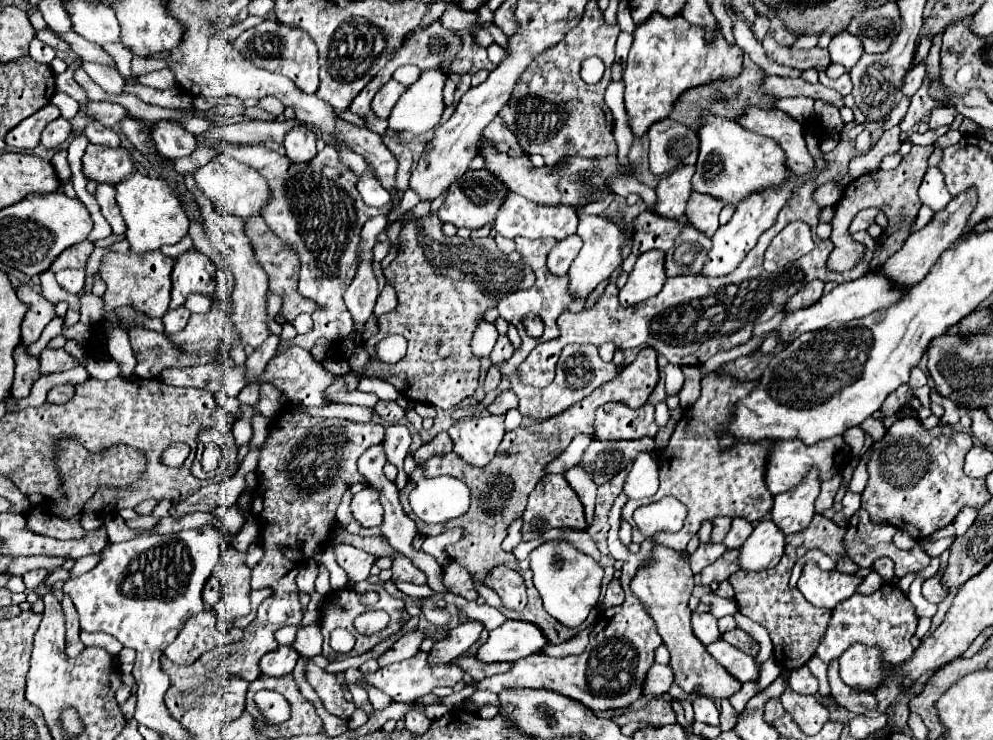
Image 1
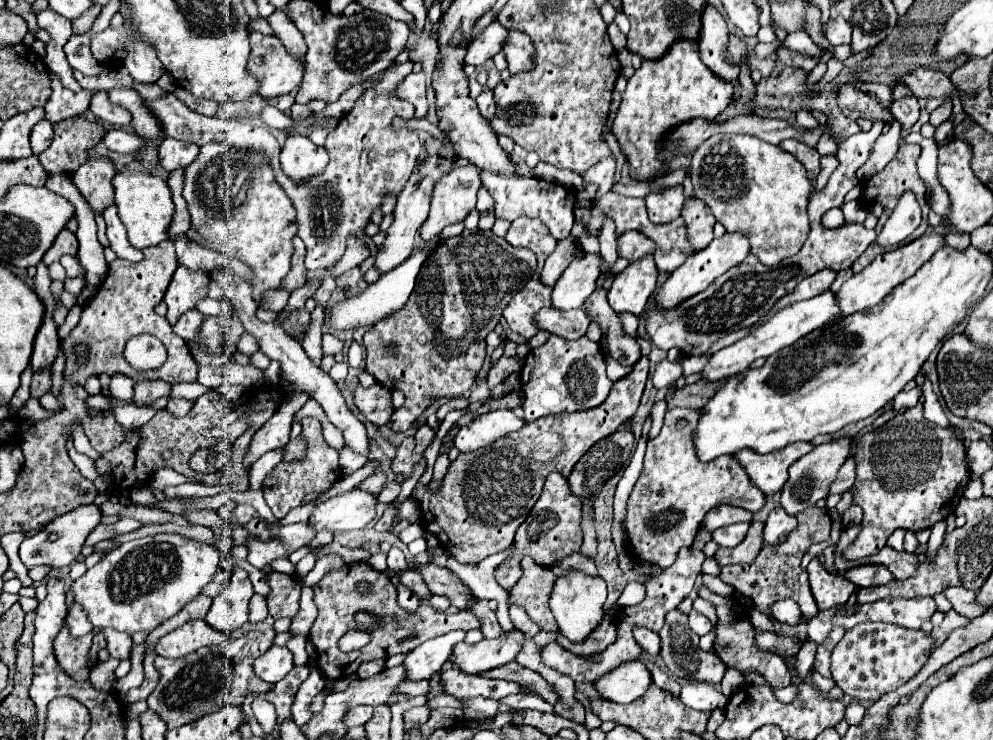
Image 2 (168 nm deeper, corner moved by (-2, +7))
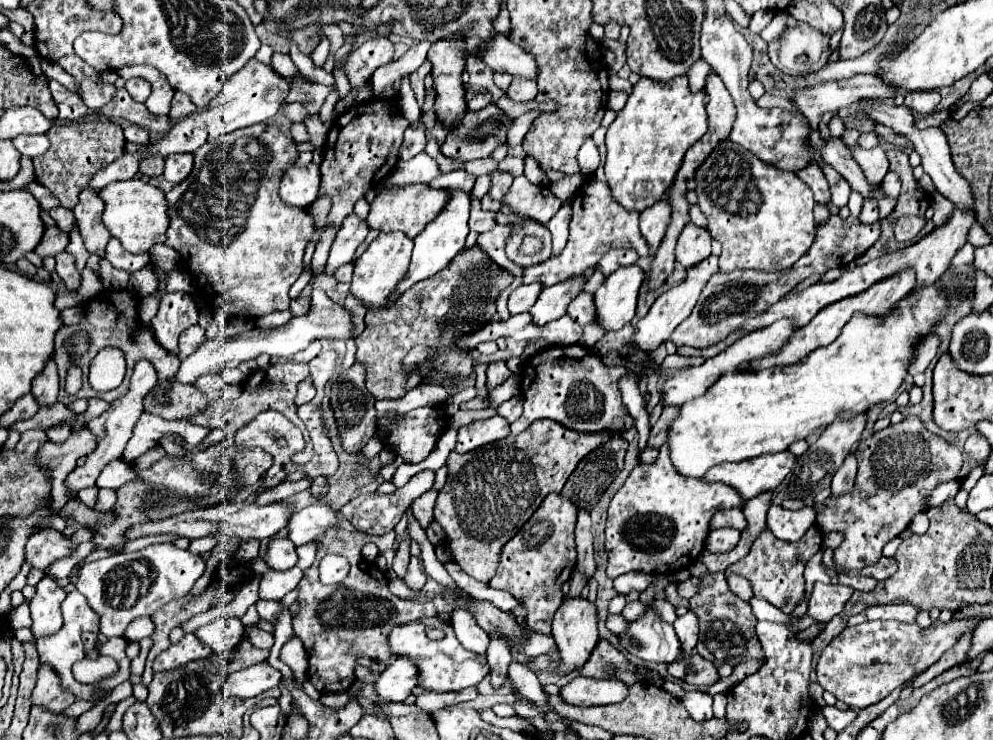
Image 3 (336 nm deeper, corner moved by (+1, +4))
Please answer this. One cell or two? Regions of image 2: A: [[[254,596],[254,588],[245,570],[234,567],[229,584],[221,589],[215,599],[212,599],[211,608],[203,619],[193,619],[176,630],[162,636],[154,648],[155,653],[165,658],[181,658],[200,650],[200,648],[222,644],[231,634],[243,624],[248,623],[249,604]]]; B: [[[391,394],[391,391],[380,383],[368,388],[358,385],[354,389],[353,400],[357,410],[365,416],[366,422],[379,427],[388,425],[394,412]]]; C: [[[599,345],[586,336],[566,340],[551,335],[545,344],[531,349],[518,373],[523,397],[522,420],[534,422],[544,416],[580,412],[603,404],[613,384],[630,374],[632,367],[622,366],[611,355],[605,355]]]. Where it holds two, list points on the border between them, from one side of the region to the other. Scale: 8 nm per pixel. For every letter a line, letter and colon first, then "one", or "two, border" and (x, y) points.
A: two, border (203, 619), (210, 627), (223, 631), (227, 635)
B: one
C: two, border (605, 355), (605, 373), (614, 382)

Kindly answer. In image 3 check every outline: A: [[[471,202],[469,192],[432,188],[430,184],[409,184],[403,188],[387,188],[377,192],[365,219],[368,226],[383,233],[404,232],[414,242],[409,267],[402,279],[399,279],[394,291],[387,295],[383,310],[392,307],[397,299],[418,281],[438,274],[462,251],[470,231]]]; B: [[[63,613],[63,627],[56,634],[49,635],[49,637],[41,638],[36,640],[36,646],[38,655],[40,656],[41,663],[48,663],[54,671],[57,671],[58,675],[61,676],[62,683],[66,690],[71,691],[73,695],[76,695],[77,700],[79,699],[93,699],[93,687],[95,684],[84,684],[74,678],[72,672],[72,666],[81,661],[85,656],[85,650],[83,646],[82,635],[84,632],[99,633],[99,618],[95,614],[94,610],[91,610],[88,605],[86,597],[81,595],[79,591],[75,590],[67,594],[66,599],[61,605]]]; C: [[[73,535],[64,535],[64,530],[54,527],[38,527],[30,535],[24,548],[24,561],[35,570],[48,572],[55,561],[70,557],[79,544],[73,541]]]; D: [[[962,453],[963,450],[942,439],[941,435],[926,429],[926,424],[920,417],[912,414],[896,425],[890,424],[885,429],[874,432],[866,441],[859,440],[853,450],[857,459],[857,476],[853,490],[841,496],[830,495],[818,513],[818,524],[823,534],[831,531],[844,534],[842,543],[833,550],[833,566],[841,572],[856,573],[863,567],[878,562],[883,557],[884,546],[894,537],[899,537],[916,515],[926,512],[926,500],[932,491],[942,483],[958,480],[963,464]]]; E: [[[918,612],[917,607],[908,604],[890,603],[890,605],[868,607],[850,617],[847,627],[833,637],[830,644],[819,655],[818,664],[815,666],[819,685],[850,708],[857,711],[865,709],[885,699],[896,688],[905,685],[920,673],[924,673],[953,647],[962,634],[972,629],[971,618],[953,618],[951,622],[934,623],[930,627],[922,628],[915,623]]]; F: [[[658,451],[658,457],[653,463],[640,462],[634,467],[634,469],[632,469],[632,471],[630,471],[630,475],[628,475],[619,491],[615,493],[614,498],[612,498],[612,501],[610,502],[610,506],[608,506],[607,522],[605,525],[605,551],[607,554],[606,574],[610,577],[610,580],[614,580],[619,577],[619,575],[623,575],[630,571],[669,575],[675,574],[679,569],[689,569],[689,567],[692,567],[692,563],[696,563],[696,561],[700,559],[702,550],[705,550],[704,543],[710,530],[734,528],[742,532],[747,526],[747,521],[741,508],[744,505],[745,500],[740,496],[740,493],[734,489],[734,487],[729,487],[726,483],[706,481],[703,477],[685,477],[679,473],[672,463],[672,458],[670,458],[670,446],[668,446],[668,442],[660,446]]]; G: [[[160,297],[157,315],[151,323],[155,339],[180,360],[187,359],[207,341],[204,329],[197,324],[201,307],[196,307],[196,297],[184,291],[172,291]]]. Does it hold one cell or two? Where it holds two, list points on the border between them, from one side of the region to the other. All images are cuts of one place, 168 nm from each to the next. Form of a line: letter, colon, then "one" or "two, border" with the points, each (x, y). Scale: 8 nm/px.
A: two, border (451, 190), (449, 199), (440, 213), (412, 239)
B: one
C: one
D: one
E: two, border (914, 622), (906, 623), (895, 619), (869, 619), (847, 626)
F: two, border (740, 508), (733, 506), (718, 510), (710, 518), (709, 527), (711, 529)
G: two, border (196, 324), (188, 326), (178, 336), (177, 353)

